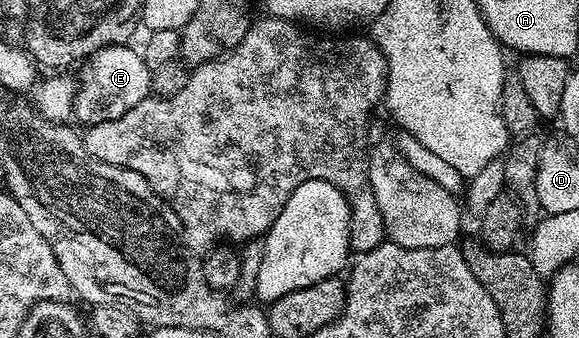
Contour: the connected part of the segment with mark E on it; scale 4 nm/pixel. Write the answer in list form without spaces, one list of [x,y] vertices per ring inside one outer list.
[[[130,44],[126,45],[105,45],[99,49],[93,56],[87,58],[82,66],[83,78],[78,78],[77,88],[75,90],[75,111],[74,120],[80,121],[83,127],[92,125],[100,125],[106,121],[117,119],[121,115],[125,115],[125,111],[129,111],[133,107],[137,107],[137,103],[141,103],[151,93],[151,74],[152,70],[143,61],[143,54],[138,48],[131,49]]]

